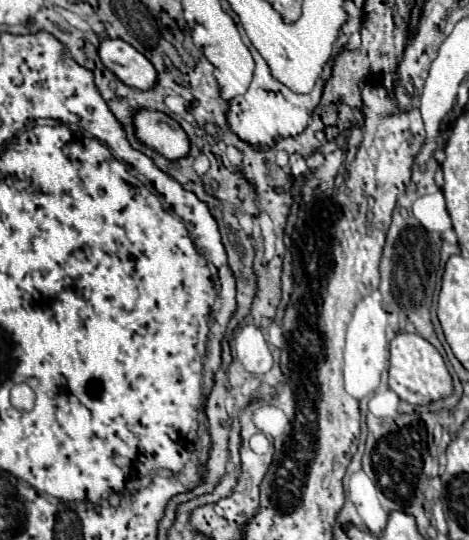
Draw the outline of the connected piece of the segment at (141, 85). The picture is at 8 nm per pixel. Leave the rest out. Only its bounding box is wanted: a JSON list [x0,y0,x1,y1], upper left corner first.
[99,39,157,91]

